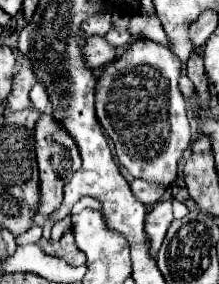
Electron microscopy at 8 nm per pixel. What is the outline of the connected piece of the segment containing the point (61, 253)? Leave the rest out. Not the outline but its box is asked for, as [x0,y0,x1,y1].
[46,231,86,267]

